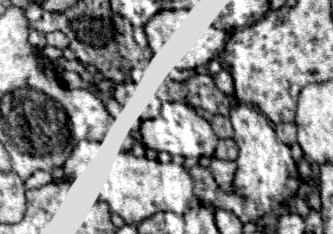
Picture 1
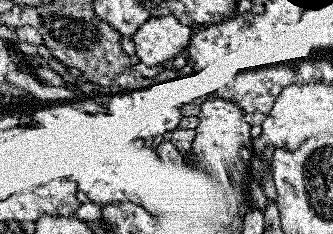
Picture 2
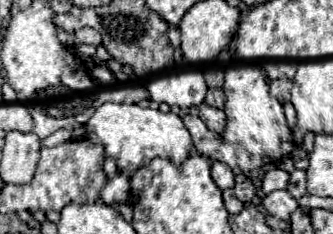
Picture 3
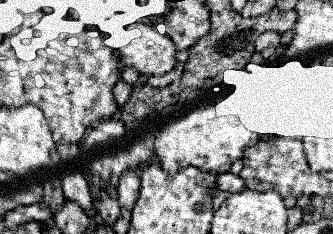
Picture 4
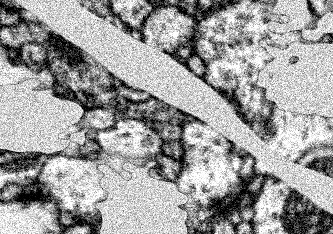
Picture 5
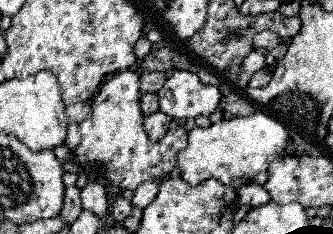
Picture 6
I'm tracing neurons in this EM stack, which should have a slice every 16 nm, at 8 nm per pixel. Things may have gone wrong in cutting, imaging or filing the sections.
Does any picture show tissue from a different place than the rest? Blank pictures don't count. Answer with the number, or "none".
none

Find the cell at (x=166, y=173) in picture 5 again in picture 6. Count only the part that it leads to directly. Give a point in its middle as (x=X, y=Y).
(x=156, y=126)

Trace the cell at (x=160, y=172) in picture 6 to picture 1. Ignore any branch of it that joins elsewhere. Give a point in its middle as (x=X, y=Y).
(x=265, y=171)

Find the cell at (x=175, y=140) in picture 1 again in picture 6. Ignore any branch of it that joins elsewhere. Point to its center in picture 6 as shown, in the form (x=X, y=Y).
(x=182, y=95)

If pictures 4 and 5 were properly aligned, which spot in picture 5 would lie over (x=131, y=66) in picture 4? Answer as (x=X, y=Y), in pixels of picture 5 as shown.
(x=183, y=44)

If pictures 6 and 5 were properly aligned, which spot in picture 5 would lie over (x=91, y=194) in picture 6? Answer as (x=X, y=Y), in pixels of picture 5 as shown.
(x=224, y=232)

